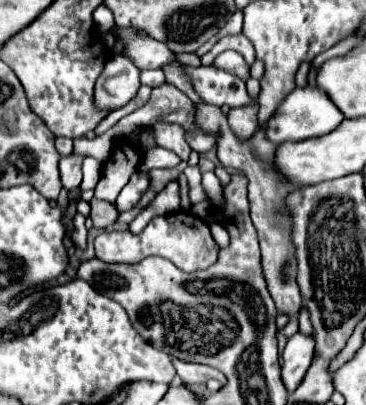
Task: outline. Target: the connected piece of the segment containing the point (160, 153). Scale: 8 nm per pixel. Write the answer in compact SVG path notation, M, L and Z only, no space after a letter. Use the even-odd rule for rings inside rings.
M155 147L150 150L142 155L139 171L148 172L157 168L172 168L181 162L181 159L170 150L161 147Z

